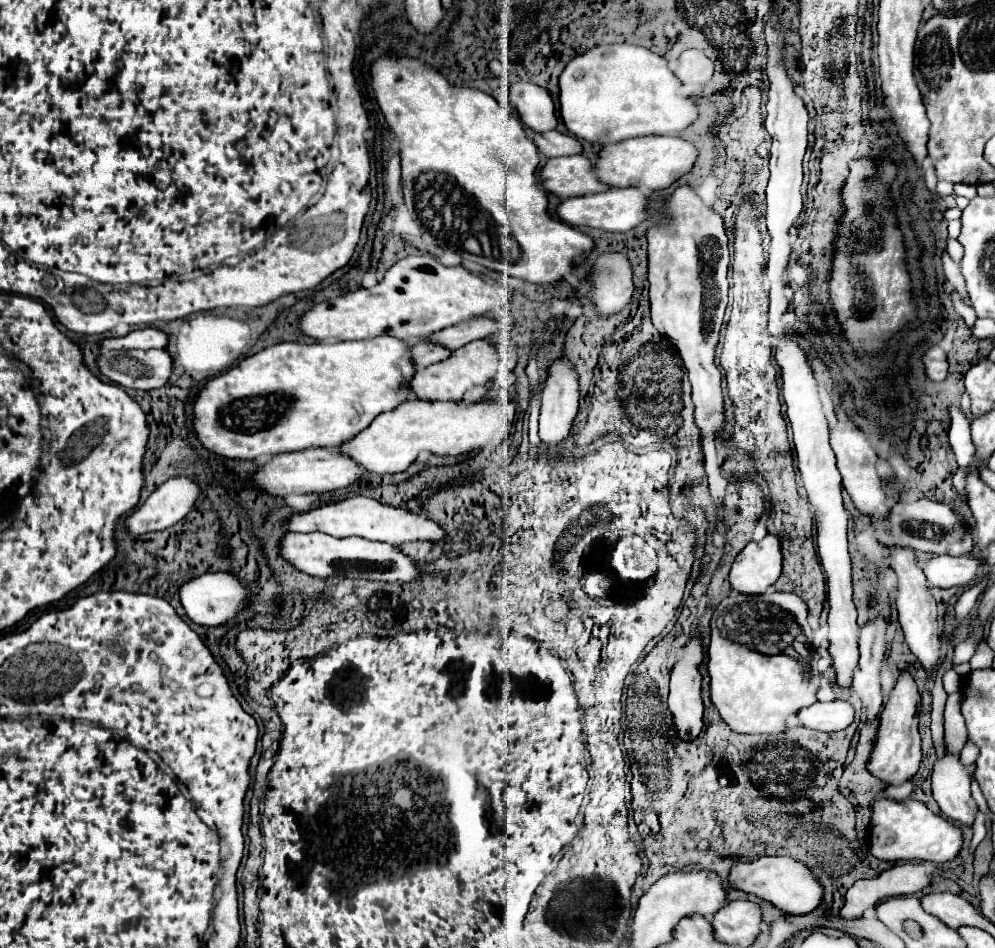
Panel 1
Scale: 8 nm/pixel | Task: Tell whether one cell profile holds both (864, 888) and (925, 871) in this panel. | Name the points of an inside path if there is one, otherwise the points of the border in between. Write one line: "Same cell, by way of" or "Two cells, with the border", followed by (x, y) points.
Same cell, by way of (894, 881)

